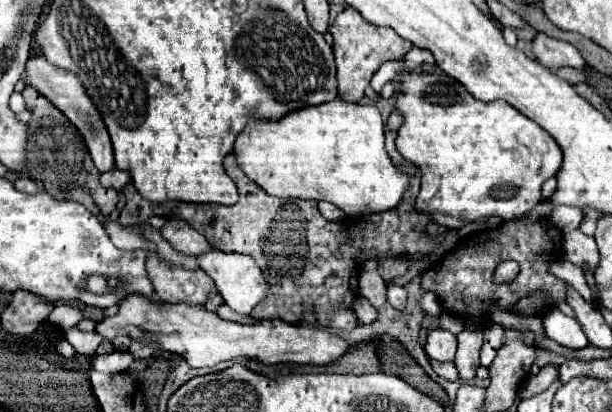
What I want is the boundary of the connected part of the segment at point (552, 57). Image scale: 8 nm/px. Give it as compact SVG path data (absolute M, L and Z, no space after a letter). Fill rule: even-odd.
M537 34L533 40L533 52L537 60L551 68L557 70L561 66L571 66L571 68L585 68L585 58L579 54L579 50L563 40L555 40L547 34Z

